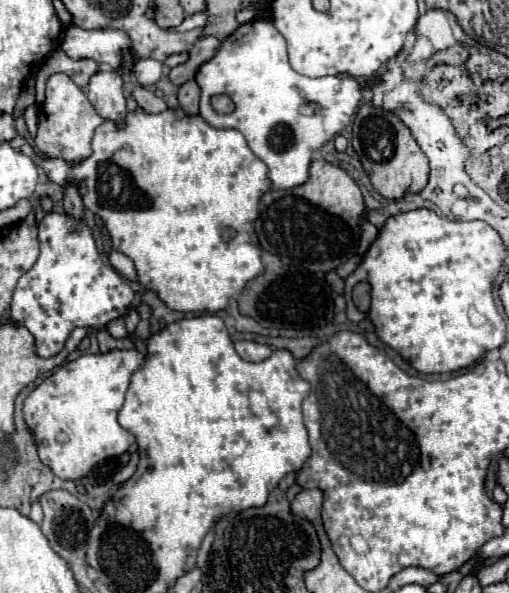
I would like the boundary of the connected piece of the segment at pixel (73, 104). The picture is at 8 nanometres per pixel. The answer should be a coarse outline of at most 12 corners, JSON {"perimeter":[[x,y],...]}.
{"perimeter":[[65,73],[47,81],[35,145],[81,163],[105,119]]}

